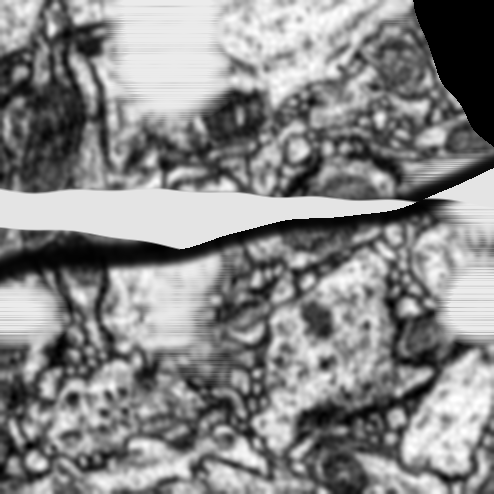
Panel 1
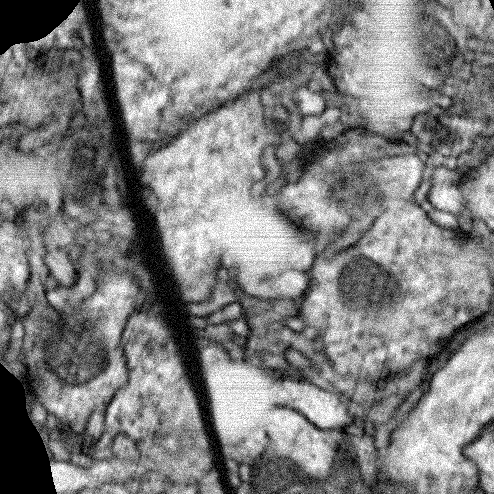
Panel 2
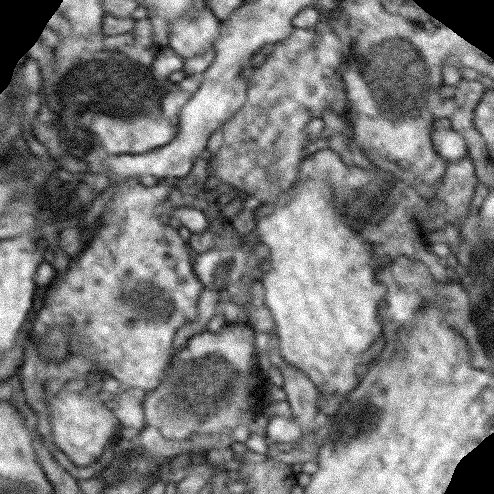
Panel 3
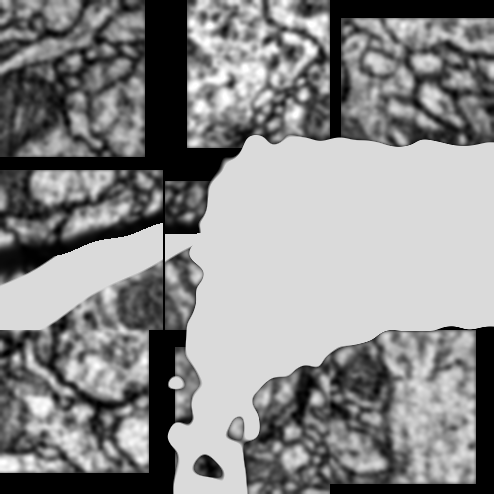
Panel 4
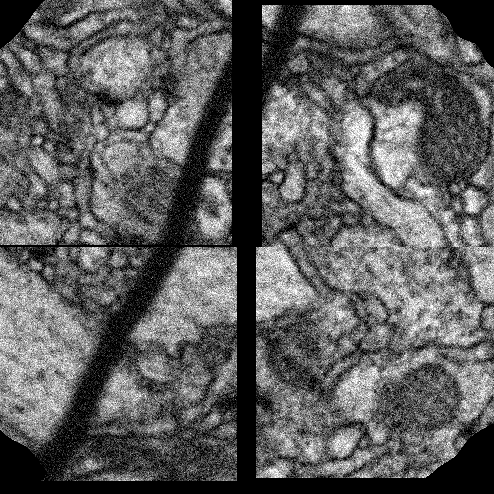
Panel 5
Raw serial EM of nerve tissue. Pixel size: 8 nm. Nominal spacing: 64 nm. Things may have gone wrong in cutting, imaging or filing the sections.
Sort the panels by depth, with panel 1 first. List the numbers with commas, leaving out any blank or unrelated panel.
1, 3, 5, 2, 4

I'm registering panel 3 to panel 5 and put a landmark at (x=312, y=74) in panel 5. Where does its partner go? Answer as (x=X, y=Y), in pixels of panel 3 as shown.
(x=76, y=215)

